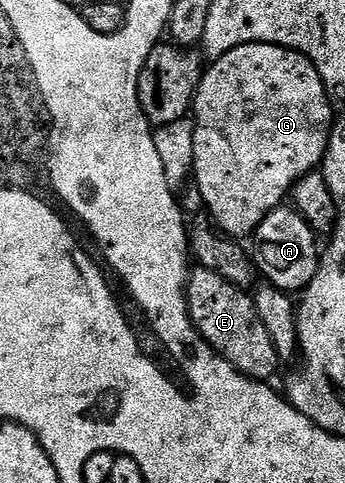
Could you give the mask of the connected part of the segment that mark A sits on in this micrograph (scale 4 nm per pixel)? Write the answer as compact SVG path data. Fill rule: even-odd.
M282 207L270 211L263 219L263 223L259 223L255 240L257 253L261 256L261 261L256 262L257 272L268 284L276 289L283 289L290 295L300 294L309 286L317 270L319 237L296 209Z

